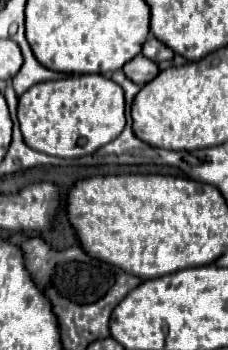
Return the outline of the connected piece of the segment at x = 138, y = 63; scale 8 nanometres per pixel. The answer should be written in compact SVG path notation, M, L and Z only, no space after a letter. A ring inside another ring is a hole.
M139 54L131 62L127 62L123 66L123 70L125 70L125 76L139 86L145 86L147 82L151 82L159 74L159 66L155 62L151 62L149 58L145 58L143 54Z

